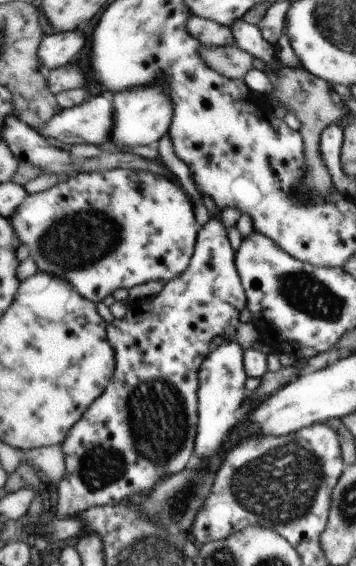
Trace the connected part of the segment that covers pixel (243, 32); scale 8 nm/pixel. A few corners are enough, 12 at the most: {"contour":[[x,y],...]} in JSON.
{"contour":[[237,19],[230,26],[237,48],[265,65],[276,50],[257,26]]}

